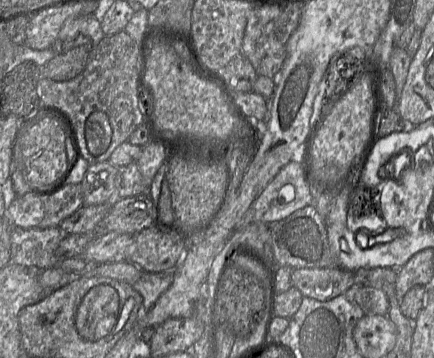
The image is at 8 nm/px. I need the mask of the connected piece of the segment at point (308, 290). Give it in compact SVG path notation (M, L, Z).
M296 268L291 282L303 296L327 301L345 294L356 280L353 272L340 268Z

